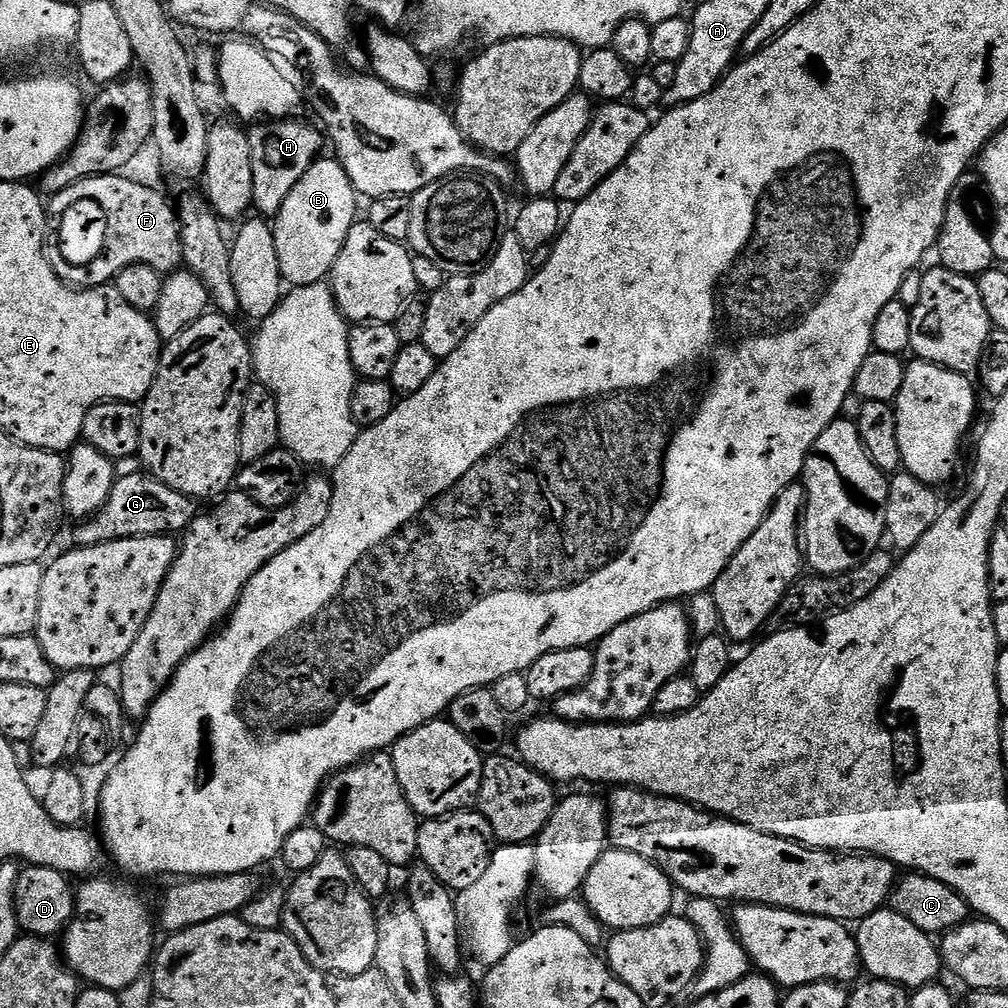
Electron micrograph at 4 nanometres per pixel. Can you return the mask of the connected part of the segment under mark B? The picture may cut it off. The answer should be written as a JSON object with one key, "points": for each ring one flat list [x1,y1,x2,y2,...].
{"points":[[321,158,306,170,298,186,290,190,290,198,286,198,282,213,284,236,282,232,276,238,280,274,285,285,305,288,329,279,346,234,357,223,356,200,358,193,339,160]]}

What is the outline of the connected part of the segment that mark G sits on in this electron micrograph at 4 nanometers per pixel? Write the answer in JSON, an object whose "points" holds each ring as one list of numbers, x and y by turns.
{"points":[[143,471,130,474,130,478,122,478,112,485,110,498,102,505,100,511,91,518,79,521,76,528,77,548,89,548,115,540,138,538,139,536,162,536,165,534,183,533,191,528,192,521,198,515,197,501,191,496,182,494,170,486,166,486,151,474]]}

